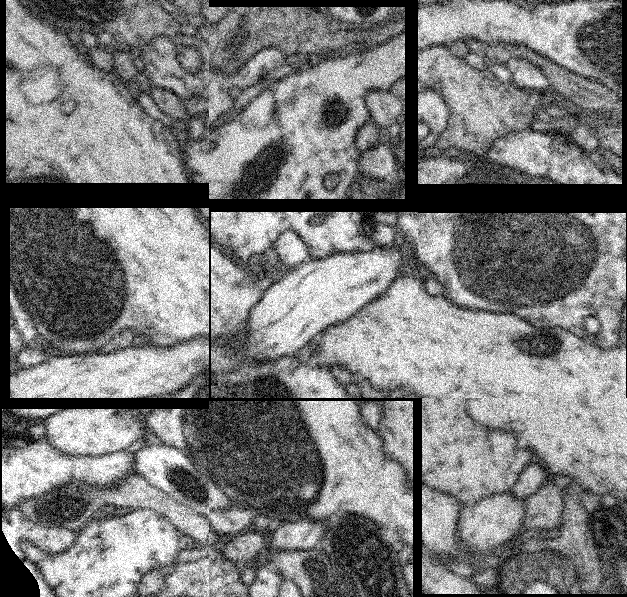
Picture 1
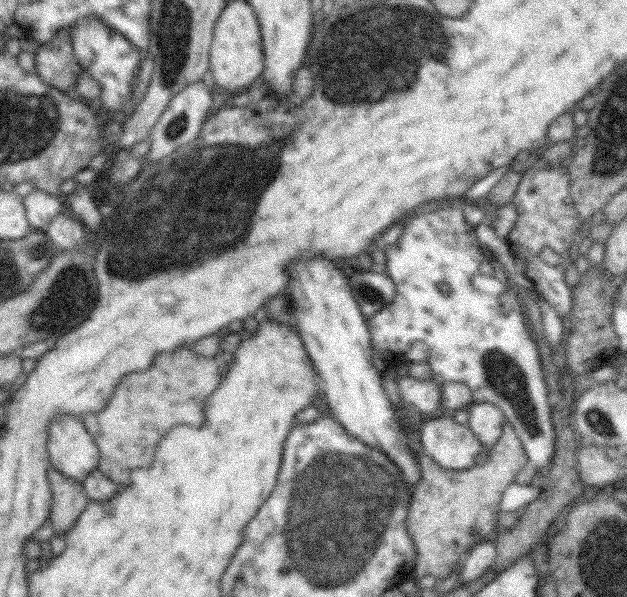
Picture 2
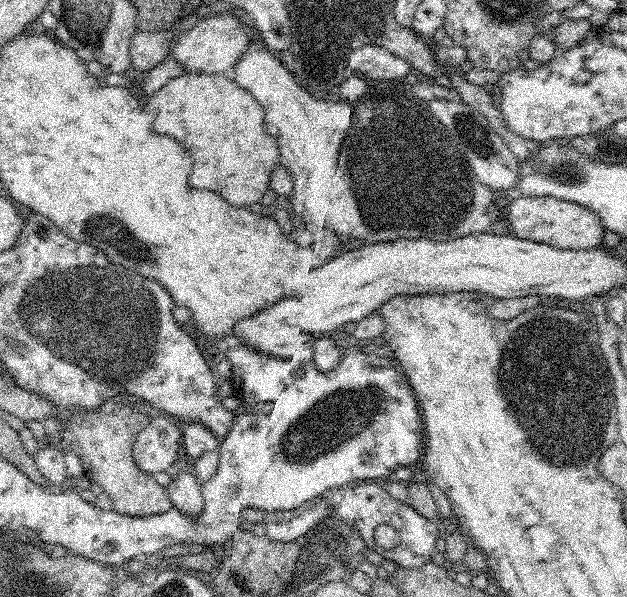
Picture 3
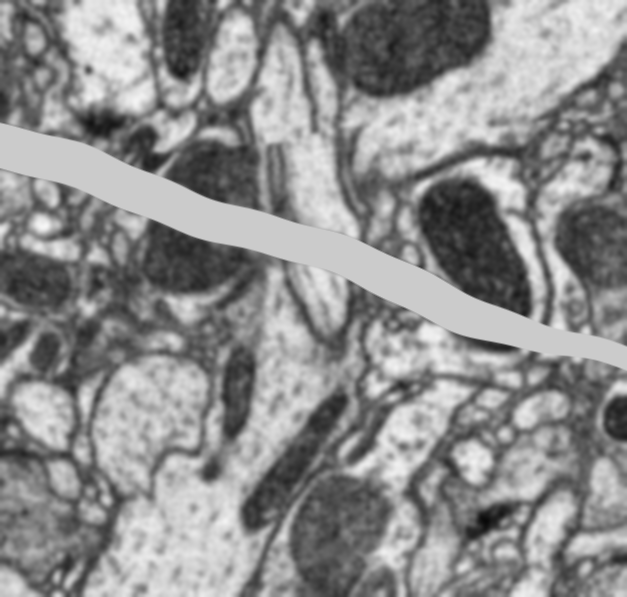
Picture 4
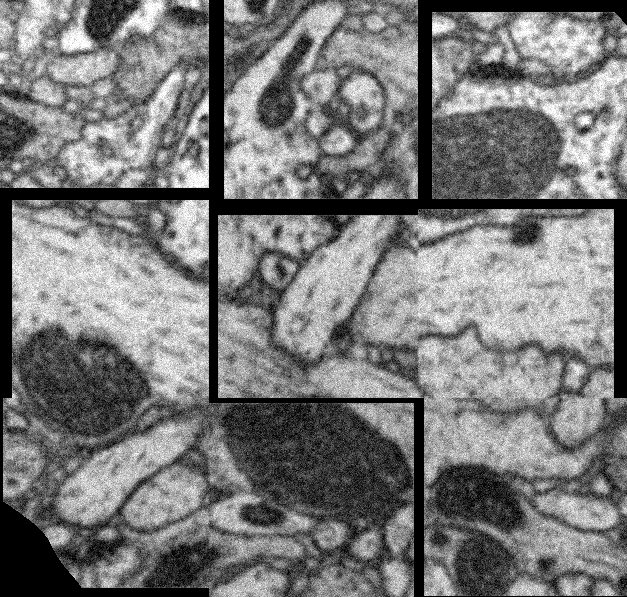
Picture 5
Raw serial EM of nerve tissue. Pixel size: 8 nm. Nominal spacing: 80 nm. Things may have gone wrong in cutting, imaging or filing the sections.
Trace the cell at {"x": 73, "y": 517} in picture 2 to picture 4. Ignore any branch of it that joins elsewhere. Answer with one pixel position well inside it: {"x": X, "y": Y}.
{"x": 66, "y": 480}

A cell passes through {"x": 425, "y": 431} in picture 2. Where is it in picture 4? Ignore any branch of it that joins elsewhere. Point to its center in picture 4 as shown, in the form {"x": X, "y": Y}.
{"x": 473, "y": 462}

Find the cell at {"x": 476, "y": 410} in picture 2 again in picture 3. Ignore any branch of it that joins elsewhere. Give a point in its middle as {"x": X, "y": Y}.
{"x": 183, "y": 490}

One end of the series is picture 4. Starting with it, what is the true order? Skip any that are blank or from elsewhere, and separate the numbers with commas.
4, 3, 1, 5, 2

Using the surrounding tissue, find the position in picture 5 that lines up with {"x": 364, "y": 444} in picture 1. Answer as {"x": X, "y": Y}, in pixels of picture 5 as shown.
{"x": 432, "y": 401}

